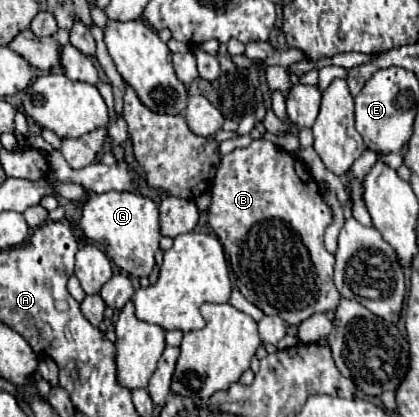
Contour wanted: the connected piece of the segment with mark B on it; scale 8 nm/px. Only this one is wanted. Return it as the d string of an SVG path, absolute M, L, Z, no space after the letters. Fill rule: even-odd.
M264 138L252 140L248 148L236 148L222 156L212 186L208 222L230 256L234 284L264 314L280 316L288 326L298 326L316 312L336 310L340 292L332 282L334 256L324 248L324 230L332 222L332 210L296 156Z

